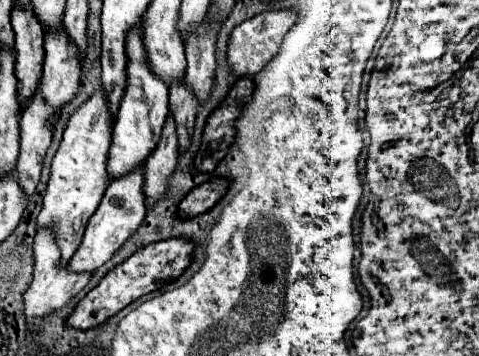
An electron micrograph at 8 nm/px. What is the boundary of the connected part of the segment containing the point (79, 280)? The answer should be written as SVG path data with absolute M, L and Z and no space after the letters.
M46 225L36 231L34 237L34 281L30 289L24 293L24 313L28 319L44 317L60 307L64 307L86 283L90 281L90 273L74 273L60 261L60 249L56 245L54 225Z

